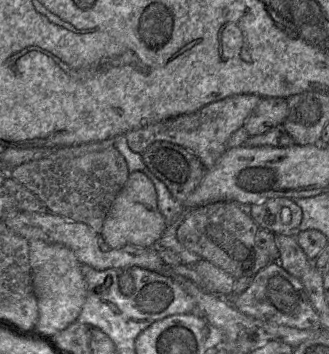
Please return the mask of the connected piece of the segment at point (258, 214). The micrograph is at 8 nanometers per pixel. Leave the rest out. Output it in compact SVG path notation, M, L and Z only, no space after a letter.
M278 197L251 205L251 217L259 229L296 236L302 220L302 210L294 200Z

